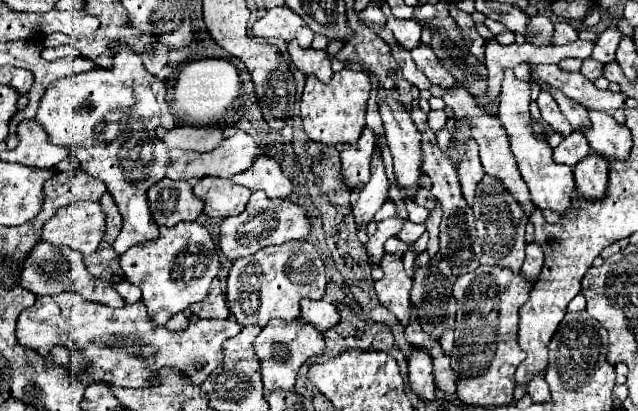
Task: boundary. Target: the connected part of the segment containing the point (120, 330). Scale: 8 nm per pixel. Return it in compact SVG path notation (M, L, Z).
M73 291L37 297L35 305L25 309L17 321L19 343L39 351L45 363L53 365L47 357L53 345L67 345L75 351L83 351L89 359L87 375L73 375L79 383L91 385L105 381L121 387L153 385L155 371L161 367L177 367L179 371L187 373L193 385L199 385L221 365L223 343L237 335L237 331L241 331L241 325L233 319L203 319L191 323L185 331L171 333L165 327L151 323L143 303L111 309L85 301Z

